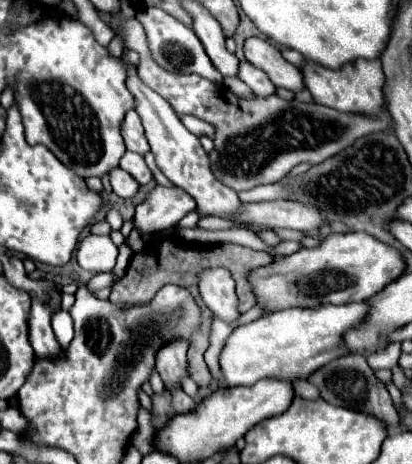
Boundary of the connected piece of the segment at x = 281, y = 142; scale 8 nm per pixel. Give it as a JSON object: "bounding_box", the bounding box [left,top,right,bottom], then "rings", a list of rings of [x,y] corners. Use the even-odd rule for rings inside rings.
{"bounding_box":[121,17,391,191],"rings":[[[131,17],[127,21],[121,23],[121,31],[125,35],[125,43],[127,49],[133,49],[139,53],[141,61],[137,65],[137,75],[139,79],[151,87],[155,93],[159,93],[177,115],[193,115],[199,117],[203,121],[209,121],[211,125],[215,125],[217,135],[215,135],[215,149],[211,151],[209,159],[211,159],[211,169],[215,173],[215,177],[219,177],[219,181],[223,181],[225,185],[229,185],[235,191],[243,191],[243,189],[251,189],[257,185],[267,185],[267,183],[277,183],[281,181],[295,165],[307,161],[311,165],[325,161],[327,157],[333,157],[335,153],[343,151],[347,145],[353,145],[359,137],[373,133],[373,131],[381,131],[391,127],[391,119],[385,115],[381,119],[371,119],[371,117],[363,117],[363,115],[349,115],[349,113],[337,113],[335,109],[327,109],[323,105],[317,103],[299,103],[299,101],[283,101],[281,97],[255,97],[253,101],[245,101],[235,97],[229,89],[213,85],[211,81],[199,77],[199,75],[183,75],[183,73],[171,73],[165,71],[153,57],[151,51],[147,49],[147,35],[143,25],[137,21],[137,17]]]}

